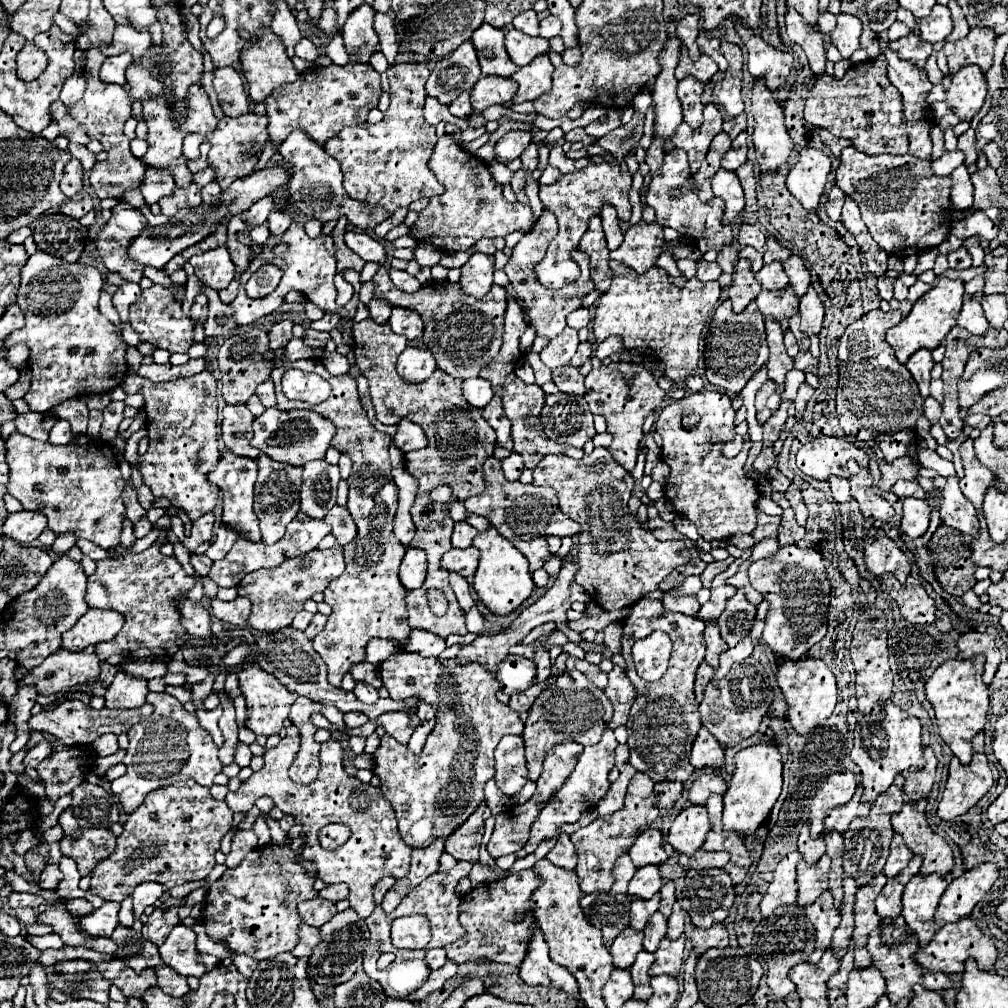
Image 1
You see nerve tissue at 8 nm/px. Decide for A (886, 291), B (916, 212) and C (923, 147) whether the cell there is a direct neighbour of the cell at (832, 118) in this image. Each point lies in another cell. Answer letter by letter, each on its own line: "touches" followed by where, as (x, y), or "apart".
A: apart
B: touches (878, 154)
C: touches (901, 99)

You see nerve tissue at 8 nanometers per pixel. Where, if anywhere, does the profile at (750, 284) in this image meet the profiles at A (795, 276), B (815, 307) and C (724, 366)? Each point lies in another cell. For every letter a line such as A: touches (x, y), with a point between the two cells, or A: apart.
A: apart
B: apart
C: touches (732, 308)

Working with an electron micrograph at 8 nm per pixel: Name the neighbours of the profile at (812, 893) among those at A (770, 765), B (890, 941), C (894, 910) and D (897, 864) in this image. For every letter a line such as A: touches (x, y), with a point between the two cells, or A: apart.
A: apart
B: apart
C: apart
D: apart

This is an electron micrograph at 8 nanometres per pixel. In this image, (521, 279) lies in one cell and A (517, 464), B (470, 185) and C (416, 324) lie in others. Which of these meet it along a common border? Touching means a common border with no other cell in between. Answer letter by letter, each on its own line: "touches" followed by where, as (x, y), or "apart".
A: apart
B: touches (532, 227)
C: apart

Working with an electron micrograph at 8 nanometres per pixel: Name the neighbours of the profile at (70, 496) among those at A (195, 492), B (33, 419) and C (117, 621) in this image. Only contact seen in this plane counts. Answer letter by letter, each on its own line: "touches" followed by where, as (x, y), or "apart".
A: apart
B: touches (30, 436)
C: apart

